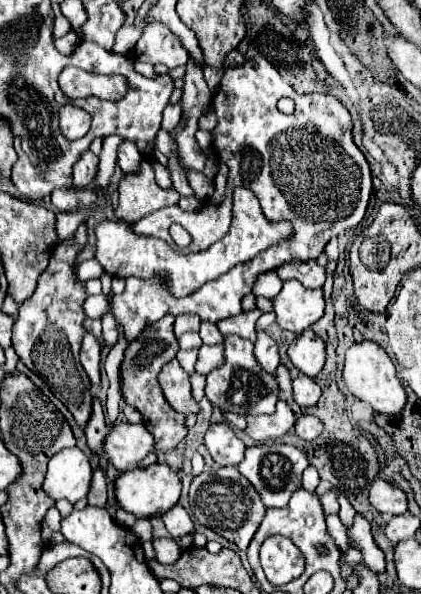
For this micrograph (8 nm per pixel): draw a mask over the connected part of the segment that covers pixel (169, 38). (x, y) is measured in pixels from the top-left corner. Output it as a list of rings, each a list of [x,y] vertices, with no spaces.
[[[149,23],[145,27],[141,39],[133,49],[133,55],[137,61],[165,65],[167,69],[185,65],[189,59],[189,53],[183,49],[179,39],[169,31],[169,27],[161,23]]]

